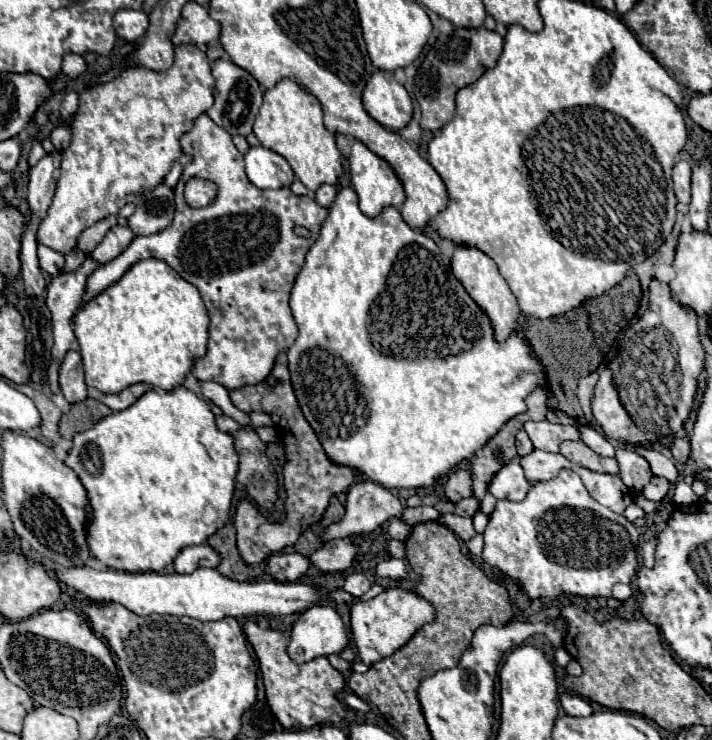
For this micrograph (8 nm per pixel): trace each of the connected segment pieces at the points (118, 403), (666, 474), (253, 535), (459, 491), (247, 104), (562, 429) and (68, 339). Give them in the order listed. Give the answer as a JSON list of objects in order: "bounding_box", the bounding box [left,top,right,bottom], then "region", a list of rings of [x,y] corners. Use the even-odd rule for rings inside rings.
[{"bounding_box":[100,384,152,410],"region":[[[134,384],[134,386],[128,386],[126,390],[122,390],[118,394],[102,394],[100,400],[112,410],[124,410],[130,404],[134,404],[136,398],[140,398],[148,390],[152,390],[148,384]]]},{"bounding_box":[630,446,678,485],"region":[[[630,446],[630,448],[648,460],[648,464],[650,464],[654,476],[668,478],[671,485],[676,482],[678,470],[670,458],[662,456],[660,452],[656,452],[656,450],[652,450],[652,448],[646,448],[646,446]]]},{"bounding_box":[230,352,354,564],"region":[[[280,352],[276,358],[276,364],[270,372],[270,376],[254,386],[244,386],[230,392],[230,398],[234,406],[246,414],[250,412],[266,412],[266,414],[278,414],[280,416],[280,438],[286,450],[286,466],[284,466],[284,488],[286,488],[286,500],[284,500],[284,520],[276,522],[266,518],[258,506],[244,498],[238,502],[234,526],[236,526],[236,546],[240,552],[240,558],[246,564],[258,564],[270,554],[276,554],[284,550],[286,546],[294,546],[300,538],[300,534],[314,522],[318,522],[330,502],[332,496],[346,492],[354,484],[354,472],[350,468],[340,468],[332,464],[326,458],[326,452],[320,448],[320,442],[316,440],[316,434],[312,432],[310,424],[304,420],[304,414],[296,402],[290,374],[288,374],[288,360],[286,354]]]},{"bounding_box":[444,468,472,502],"region":[[[458,468],[454,472],[448,474],[448,480],[444,484],[444,494],[450,502],[460,502],[462,498],[470,498],[472,496],[472,476],[468,470]]]},{"bounding_box":[206,58,264,136],"region":[[[222,58],[212,62],[212,76],[216,80],[216,92],[214,92],[214,104],[208,108],[206,114],[232,136],[250,134],[252,126],[254,126],[254,118],[262,104],[262,94],[264,94],[260,84],[256,82],[256,78],[252,74],[238,68],[230,60],[222,60]]]},{"bounding_box":[524,422,580,453],"region":[[[528,422],[524,424],[534,447],[545,452],[558,453],[560,442],[564,440],[580,440],[576,426],[562,426],[552,422]]]},{"bounding_box":[46,258,98,376],"region":[[[86,258],[82,268],[74,274],[60,274],[48,284],[46,306],[52,312],[52,326],[54,326],[54,346],[52,346],[52,362],[48,368],[48,376],[58,376],[58,368],[66,356],[66,352],[74,346],[74,330],[72,330],[72,316],[80,308],[84,286],[88,274],[98,264],[92,258]]]}]

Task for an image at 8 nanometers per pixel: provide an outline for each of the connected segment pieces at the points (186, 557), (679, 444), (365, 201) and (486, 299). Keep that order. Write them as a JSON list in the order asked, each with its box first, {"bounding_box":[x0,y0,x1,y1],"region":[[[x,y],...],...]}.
[{"bounding_box":[174,544,220,574],"region":[[[206,544],[200,546],[188,546],[184,548],[176,560],[174,560],[174,570],[178,574],[192,574],[196,568],[214,568],[218,564],[220,556],[216,556],[216,552],[212,552],[212,548],[208,548]]]},{"bounding_box":[670,438,690,463],"region":[[[674,438],[674,442],[672,442],[670,449],[674,458],[679,463],[686,462],[690,454],[690,444],[688,440],[682,440],[682,438]]]},{"bounding_box":[348,142,404,218],"region":[[[354,142],[352,144],[352,152],[350,152],[348,162],[350,162],[350,182],[352,182],[352,188],[358,194],[360,210],[368,218],[376,218],[376,216],[380,216],[380,212],[384,208],[400,206],[404,202],[404,188],[402,188],[400,180],[396,178],[394,170],[382,158],[378,158],[374,152],[370,152],[362,142]]]},{"bounding_box":[452,246,520,342],"region":[[[456,246],[454,258],[452,258],[452,272],[454,276],[462,282],[464,290],[470,294],[470,298],[484,310],[484,314],[490,318],[490,324],[494,328],[494,338],[496,342],[504,342],[510,334],[518,330],[518,318],[520,318],[520,308],[516,302],[516,296],[512,294],[508,282],[500,276],[498,266],[494,264],[492,258],[488,258],[484,252],[476,248],[464,248]]]}]

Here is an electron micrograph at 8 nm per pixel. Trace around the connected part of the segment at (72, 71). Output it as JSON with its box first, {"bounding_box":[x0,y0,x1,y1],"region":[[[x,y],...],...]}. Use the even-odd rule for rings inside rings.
{"bounding_box":[62,52,86,78],"region":[[[68,52],[68,54],[64,56],[64,66],[62,66],[62,70],[64,70],[64,74],[76,78],[78,74],[86,72],[86,62],[84,62],[84,58],[82,58],[80,54]]]}

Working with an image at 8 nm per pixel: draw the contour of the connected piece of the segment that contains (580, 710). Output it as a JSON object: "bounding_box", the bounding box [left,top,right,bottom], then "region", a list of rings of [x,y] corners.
{"bounding_box":[560,692,594,716],"region":[[[564,692],[560,696],[560,706],[564,708],[564,712],[568,716],[590,716],[594,710],[592,710],[592,704],[578,696],[578,694],[570,694],[570,692]]]}

